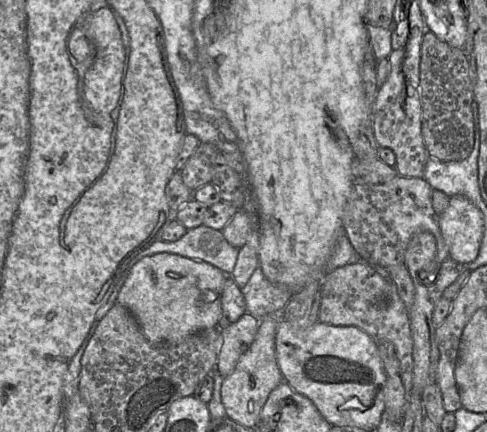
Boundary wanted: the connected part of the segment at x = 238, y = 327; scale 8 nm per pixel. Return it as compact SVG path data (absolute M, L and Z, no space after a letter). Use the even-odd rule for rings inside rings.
M246 313L237 322L221 329L223 342L216 366L221 377L234 371L240 357L254 341L259 324L260 319Z

